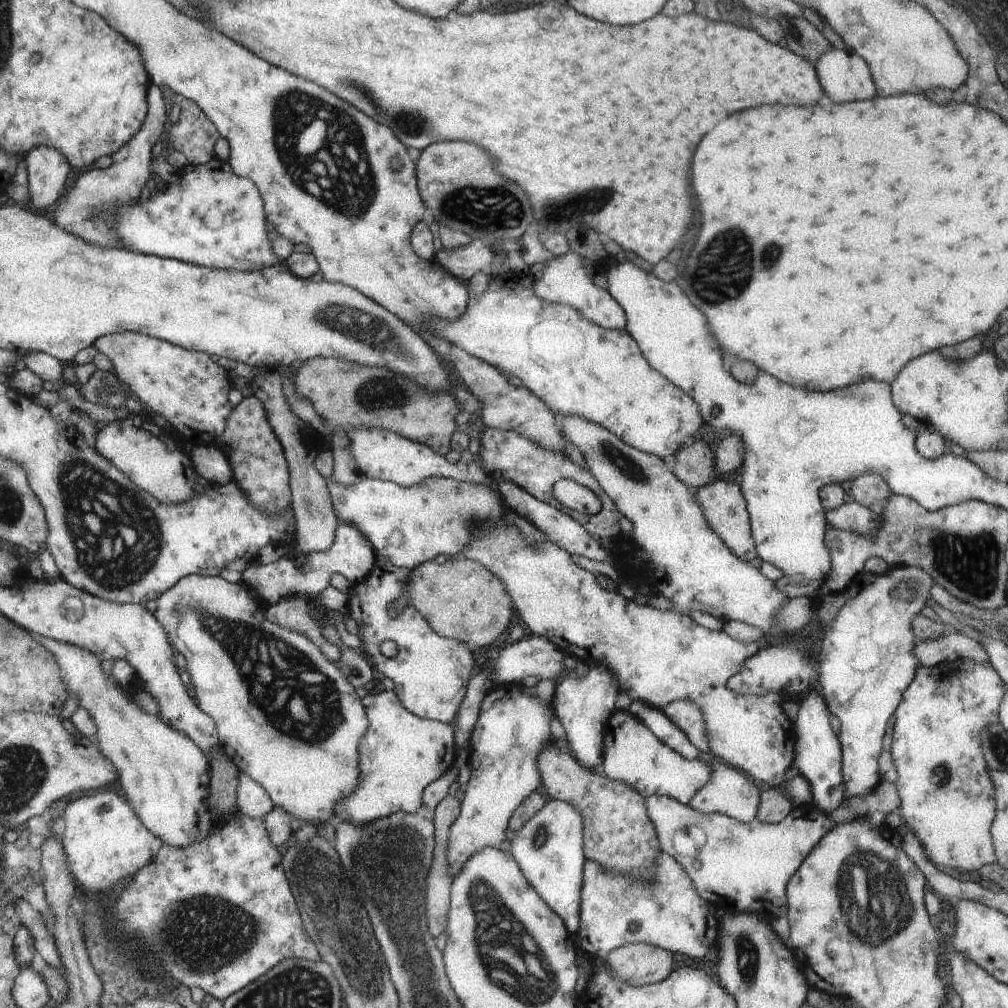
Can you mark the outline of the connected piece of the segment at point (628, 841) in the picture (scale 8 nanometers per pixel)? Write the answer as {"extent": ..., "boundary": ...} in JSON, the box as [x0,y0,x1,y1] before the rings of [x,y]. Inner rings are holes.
{"extent":[537,743,661,879],"boundary":[[[548,743],[537,756],[537,769],[540,773],[541,791],[548,798],[572,803],[583,816],[583,853],[586,859],[598,863],[605,871],[626,873],[631,877],[651,879],[657,858],[661,850],[660,841],[653,823],[648,818],[645,798],[624,782],[613,781],[600,771],[588,770],[581,767],[576,759],[562,752],[560,748]]]}

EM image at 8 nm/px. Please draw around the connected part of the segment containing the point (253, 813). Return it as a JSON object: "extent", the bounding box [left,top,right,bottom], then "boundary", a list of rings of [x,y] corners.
{"extent":[237,771,274,820],"boundary":[[[241,771],[237,790],[237,811],[248,815],[250,818],[263,820],[274,805],[258,781]]]}

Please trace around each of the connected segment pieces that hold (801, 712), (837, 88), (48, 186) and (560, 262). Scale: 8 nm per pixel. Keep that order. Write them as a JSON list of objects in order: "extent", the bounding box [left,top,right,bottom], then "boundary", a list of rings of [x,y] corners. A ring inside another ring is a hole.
[{"extent":[793,689,846,815],"boundary":[[[812,689],[800,702],[794,722],[795,755],[793,764],[810,783],[812,804],[819,811],[829,815],[846,799],[843,786],[842,753],[837,734],[830,724],[829,710],[819,690]]]},{"extent":[814,48,876,104],"boundary":[[[833,48],[814,64],[822,90],[834,104],[874,99],[876,90],[869,66],[849,49]]]},{"extent":[23,147,70,210],"boundary":[[[36,147],[23,156],[27,166],[30,208],[46,210],[64,192],[70,163],[52,147]]]},{"extent":[533,251,628,330],"boundary":[[[570,251],[564,256],[546,261],[542,276],[533,282],[534,292],[538,298],[551,303],[568,305],[578,310],[581,317],[605,329],[622,330],[627,328],[628,320],[624,309],[616,299],[606,290],[598,287],[592,280],[592,262],[586,262],[578,253]]]}]

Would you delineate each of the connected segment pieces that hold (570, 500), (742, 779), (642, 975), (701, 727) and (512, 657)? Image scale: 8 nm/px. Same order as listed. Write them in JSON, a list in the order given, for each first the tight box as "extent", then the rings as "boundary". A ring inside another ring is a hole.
[{"extent":[553,479,601,514],"boundary":[[[560,479],[555,482],[553,495],[566,508],[572,508],[580,514],[598,514],[601,509],[600,499],[595,493],[570,479]]]},{"extent":[688,758,760,823],"boundary":[[[715,758],[707,765],[711,769],[709,781],[700,790],[697,790],[688,805],[699,813],[720,813],[740,822],[749,823],[756,819],[758,803],[760,802],[758,787],[738,769],[730,768]]]},{"extent":[606,943,672,986],"boundary":[[[632,943],[610,952],[606,964],[617,979],[632,986],[665,981],[672,970],[672,953],[646,943]]]},{"extent":[661,701,708,752],"boundary":[[[672,701],[661,711],[689,738],[696,750],[708,752],[706,727],[703,714],[692,701]]]},{"extent":[492,637,565,686],"boundary":[[[544,637],[521,639],[500,652],[492,682],[510,686],[524,677],[549,678],[554,681],[565,668],[564,656],[556,643]]]}]

